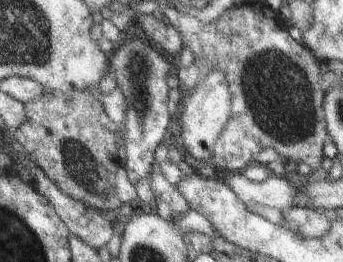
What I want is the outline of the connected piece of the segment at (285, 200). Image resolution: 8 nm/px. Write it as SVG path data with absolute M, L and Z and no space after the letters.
M227 172L220 181L244 205L260 204L284 212L294 204L294 188L285 176L270 175L262 182L250 182L241 172Z

